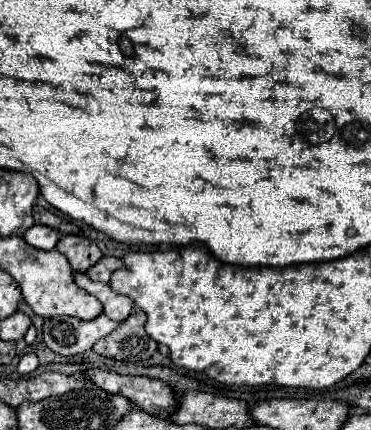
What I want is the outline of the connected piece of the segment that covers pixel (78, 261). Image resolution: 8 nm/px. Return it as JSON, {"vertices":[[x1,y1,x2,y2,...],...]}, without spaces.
{"vertices":[[64,235,58,241,56,249,62,255,66,255,72,271,76,271,76,273,86,273,88,267,92,267,102,257,98,245,86,237,80,237,80,235]]}

